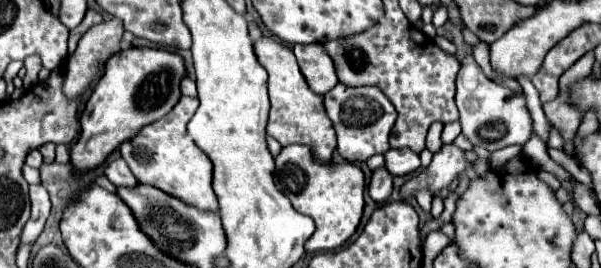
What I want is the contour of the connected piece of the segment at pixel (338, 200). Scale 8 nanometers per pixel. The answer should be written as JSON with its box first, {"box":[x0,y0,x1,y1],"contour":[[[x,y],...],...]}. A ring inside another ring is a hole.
{"box":[275,145,365,251],"contour":[[[287,145],[275,157],[275,185],[281,189],[291,205],[309,215],[317,231],[305,243],[307,251],[333,251],[347,243],[347,239],[355,233],[361,215],[363,215],[363,187],[365,177],[363,171],[353,163],[321,163],[313,157],[313,151],[307,145]]]}

